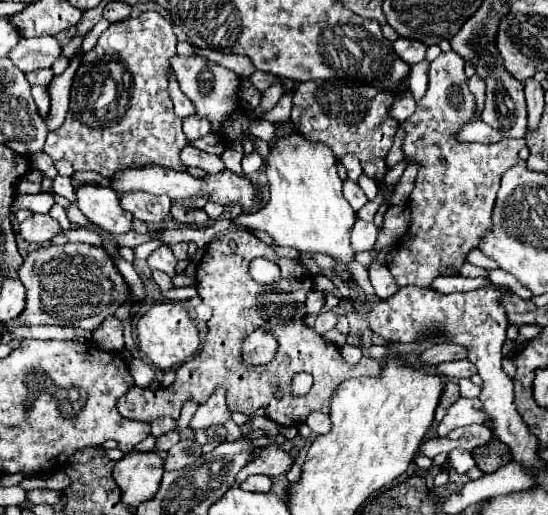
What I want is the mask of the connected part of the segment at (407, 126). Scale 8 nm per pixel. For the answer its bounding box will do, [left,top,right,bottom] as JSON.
[389,50,526,288]

